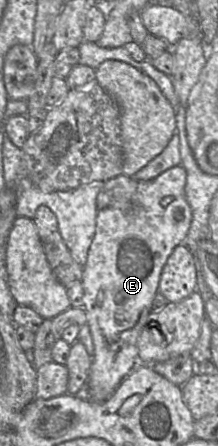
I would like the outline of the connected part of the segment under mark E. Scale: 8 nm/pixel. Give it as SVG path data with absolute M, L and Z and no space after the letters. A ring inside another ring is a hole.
M174 166L150 181L138 182L127 209L107 207L97 212L95 233L80 280L82 307L94 344L86 384L89 400L106 400L140 363L137 341L158 293L162 267L173 248L183 243L191 224L185 183L185 168ZM176 211L182 213L179 221L174 218Z

